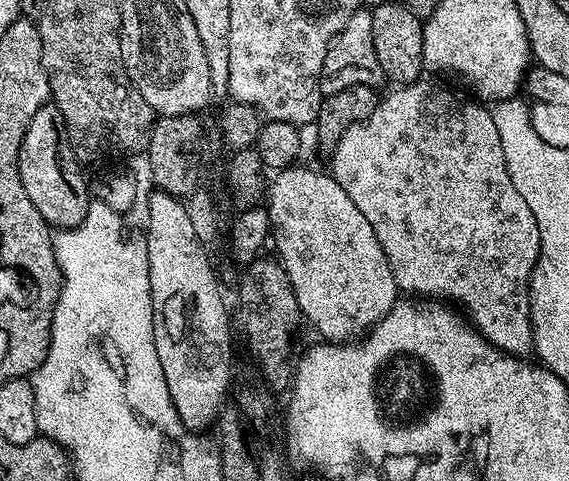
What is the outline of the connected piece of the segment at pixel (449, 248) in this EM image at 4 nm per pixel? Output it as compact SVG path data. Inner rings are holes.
M415 81L405 85L398 85L393 88L394 92L390 96L383 98L375 103L373 113L367 119L359 119L356 125L352 125L352 129L348 129L344 133L344 137L340 137L340 145L336 145L336 149L332 152L334 159L328 166L329 174L334 176L334 179L340 185L340 189L344 189L344 193L348 193L348 197L356 204L356 209L360 209L360 213L364 213L364 218L368 220L368 225L372 225L372 233L376 233L376 241L380 241L380 249L384 249L384 253L388 257L388 265L392 269L392 277L396 281L399 292L408 294L410 297L418 297L414 295L427 295L425 298L430 301L451 301L455 299L458 303L463 303L466 306L465 314L468 316L469 322L474 330L479 331L484 338L497 347L499 351L507 355L516 355L526 357L531 354L534 345L534 334L532 333L532 325L530 324L530 278L534 272L534 266L538 260L540 253L540 229L536 225L536 217L532 217L532 209L528 209L528 201L524 201L524 197L520 197L520 193L516 193L516 185L512 185L512 177L508 177L508 165L504 161L504 145L500 145L500 132L496 130L496 121L493 114L489 110L486 111L481 102L475 101L473 98L465 97L461 99L458 95L453 95L446 87L441 87L438 83L422 83L423 81Z

